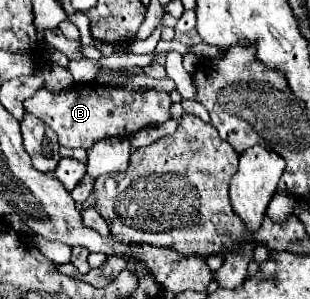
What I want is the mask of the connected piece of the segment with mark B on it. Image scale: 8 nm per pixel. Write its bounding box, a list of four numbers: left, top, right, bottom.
[25,83,171,149]

